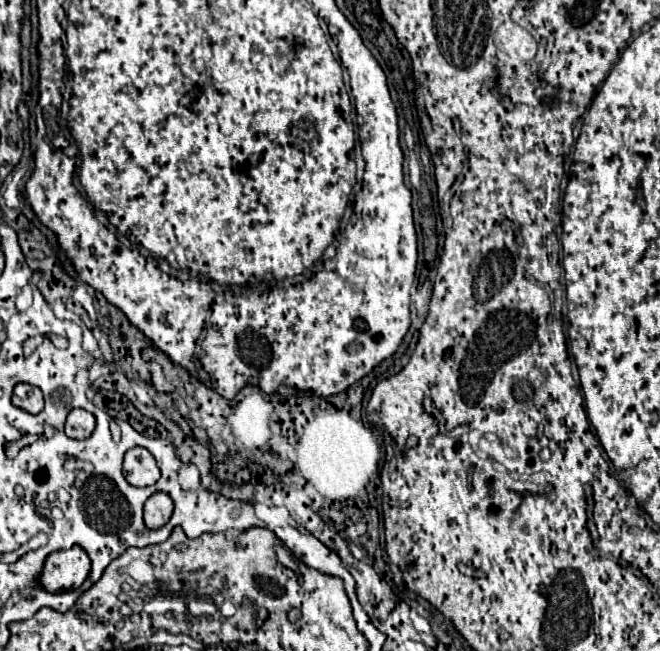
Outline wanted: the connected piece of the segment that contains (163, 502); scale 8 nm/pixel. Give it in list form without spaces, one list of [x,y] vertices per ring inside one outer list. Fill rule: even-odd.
[[[164,492],[152,494],[144,504],[144,522],[146,522],[146,526],[150,530],[162,528],[170,520],[172,510],[174,510],[174,504],[172,504],[168,494],[164,494]]]

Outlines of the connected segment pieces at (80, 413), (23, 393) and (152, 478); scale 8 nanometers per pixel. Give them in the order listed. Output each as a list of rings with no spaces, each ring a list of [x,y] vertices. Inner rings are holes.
[[[76,408],[66,418],[66,436],[76,438],[76,440],[90,438],[92,432],[94,432],[94,426],[96,426],[94,416],[90,412],[86,412],[86,410]]]
[[[18,384],[12,394],[12,404],[30,414],[38,414],[44,408],[42,392],[40,392],[40,388],[30,386],[30,384]]]
[[[130,448],[124,456],[124,476],[132,486],[152,486],[160,478],[154,456],[146,448]]]

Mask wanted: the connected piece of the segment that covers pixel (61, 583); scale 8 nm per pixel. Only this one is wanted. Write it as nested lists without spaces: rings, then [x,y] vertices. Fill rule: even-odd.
[[[80,546],[48,554],[38,586],[46,592],[62,592],[78,588],[90,572],[90,558]]]

